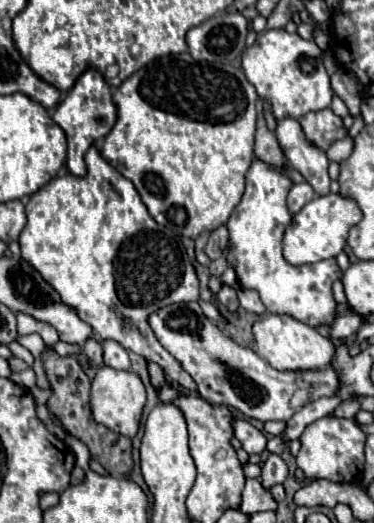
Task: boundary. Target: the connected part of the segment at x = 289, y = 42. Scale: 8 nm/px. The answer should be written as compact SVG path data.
M284 29L260 33L254 45L246 47L242 53L242 71L256 87L260 99L270 105L270 111L278 121L286 117L300 119L310 111L322 111L330 107L334 91L322 65L322 51L314 41L300 39L298 33L288 33Z

